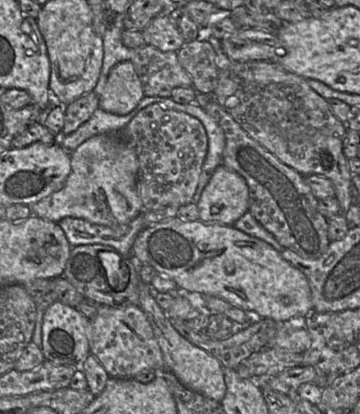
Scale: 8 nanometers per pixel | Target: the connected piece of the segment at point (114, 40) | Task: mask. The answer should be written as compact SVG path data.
M110 24L103 34L103 60L94 93L100 96L105 88L108 74L112 67L119 62L132 60L135 50L126 47L122 42L121 24Z

